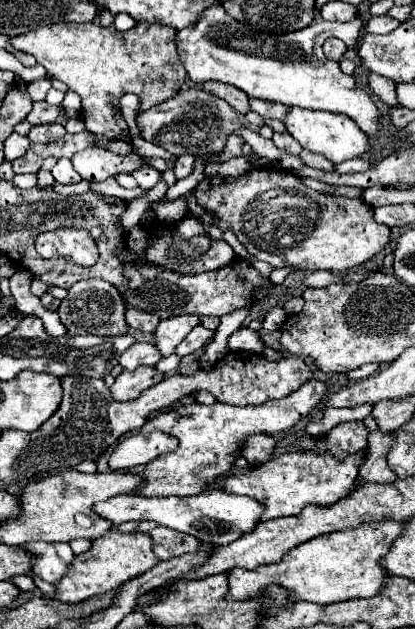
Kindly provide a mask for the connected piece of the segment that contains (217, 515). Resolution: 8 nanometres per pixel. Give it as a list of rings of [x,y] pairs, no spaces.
[[[218,489],[204,491],[192,497],[142,497],[138,493],[128,493],[128,495],[116,495],[108,501],[96,503],[94,509],[98,515],[102,515],[104,519],[110,519],[114,525],[120,525],[124,521],[148,519],[158,525],[170,527],[174,531],[194,535],[202,543],[218,543],[218,545],[228,545],[240,539],[242,535],[254,531],[264,511],[262,503],[258,503],[256,499],[232,495]]]

